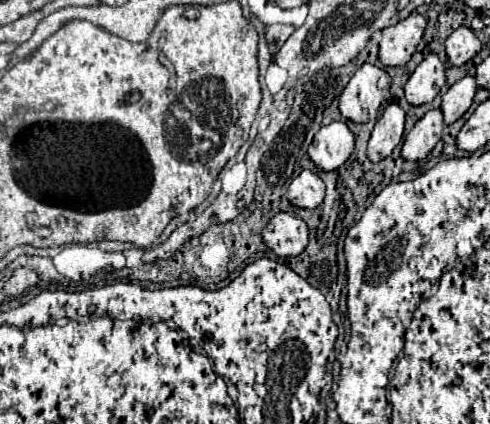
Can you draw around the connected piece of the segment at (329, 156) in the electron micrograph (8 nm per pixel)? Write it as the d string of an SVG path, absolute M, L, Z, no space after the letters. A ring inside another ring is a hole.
M334 121L320 127L308 147L308 155L318 169L334 171L352 155L354 141L356 135L348 129L348 125L344 121Z

